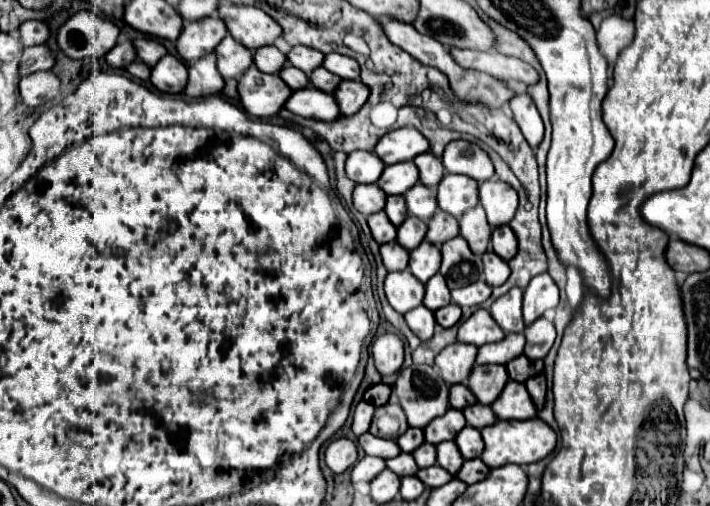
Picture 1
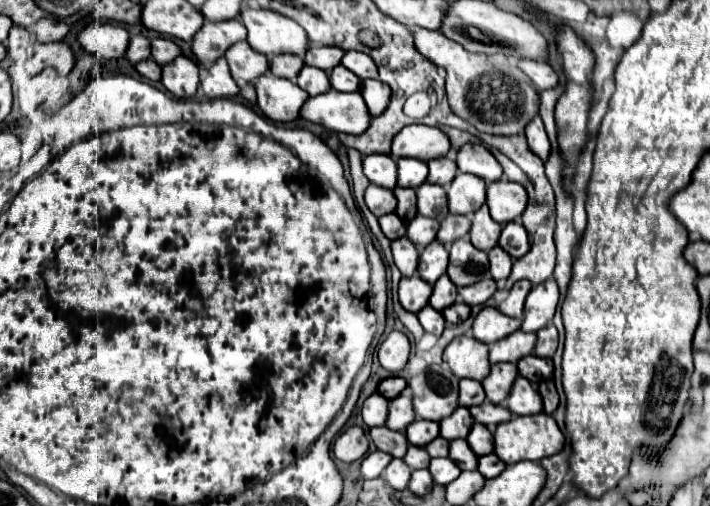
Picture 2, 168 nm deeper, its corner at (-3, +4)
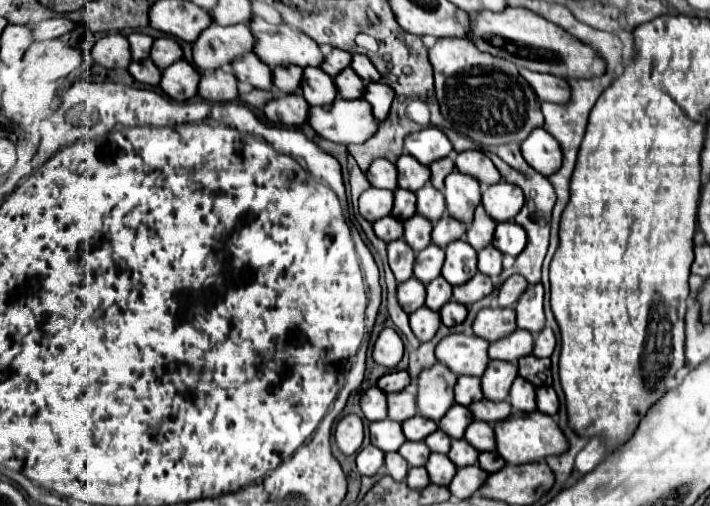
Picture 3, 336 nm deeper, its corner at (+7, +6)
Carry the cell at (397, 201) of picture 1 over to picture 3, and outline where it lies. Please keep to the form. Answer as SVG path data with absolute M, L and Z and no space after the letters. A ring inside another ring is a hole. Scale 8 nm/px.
M396 189L394 191L392 217L396 217L398 221L406 221L414 213L416 213L416 197L414 197L414 193L406 191L406 189Z

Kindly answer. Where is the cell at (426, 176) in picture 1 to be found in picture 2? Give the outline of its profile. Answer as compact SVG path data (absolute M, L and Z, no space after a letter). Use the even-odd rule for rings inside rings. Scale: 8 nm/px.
M440 157L440 159L432 159L428 161L428 183L436 183L436 185L450 185L452 179L456 177L456 163L450 161L448 157Z

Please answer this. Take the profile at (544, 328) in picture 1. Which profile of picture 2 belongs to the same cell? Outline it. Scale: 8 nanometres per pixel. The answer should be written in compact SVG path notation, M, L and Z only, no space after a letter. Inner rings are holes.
M554 323L546 325L536 335L538 335L538 341L536 341L534 353L538 357L552 357L556 353L556 347L558 347L558 331L556 331Z

